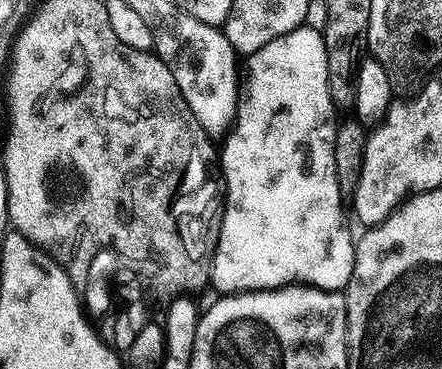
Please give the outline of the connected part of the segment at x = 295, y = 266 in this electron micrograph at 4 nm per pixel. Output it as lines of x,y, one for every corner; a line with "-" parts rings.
302,26
294,29
290,33
286,33
282,37
278,37
274,41
270,41
270,45
262,45
262,49
258,49
253,55
247,56
246,63
248,63
248,75
246,71
246,82
242,87
242,117
237,118
232,130
223,140
224,148
219,148
218,151
218,167
224,170
224,179
222,178
222,186
224,189
224,201
222,204
222,214
219,216
218,222
220,225
220,232
218,233
218,241
216,242
216,252
212,255
212,273
210,276
211,286
217,287
220,290
221,296
238,295
242,291
272,291
275,287
291,287
296,284
307,285
310,287
317,287
323,291
339,291
343,292
348,286
348,282
352,280
352,270
356,264
356,245
354,242
354,235
344,228
344,207
342,196
340,194
340,186
338,185
338,177
334,169
334,141
336,140
336,132
338,130
337,112
334,110
332,102
330,101
330,93
328,92
328,78
326,77
326,45
324,44
324,36
321,32
314,30
308,26

